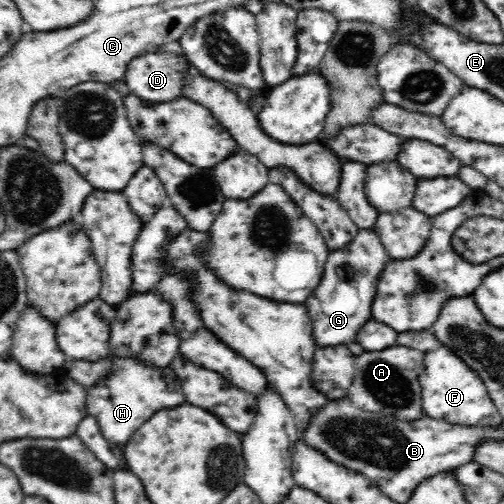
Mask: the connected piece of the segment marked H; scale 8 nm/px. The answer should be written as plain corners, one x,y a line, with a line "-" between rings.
128,357
117,358
114,373
87,389
87,411
97,421
102,435
112,444
126,444
130,436
162,408
174,408
186,398
182,394
180,379
168,367
158,368

